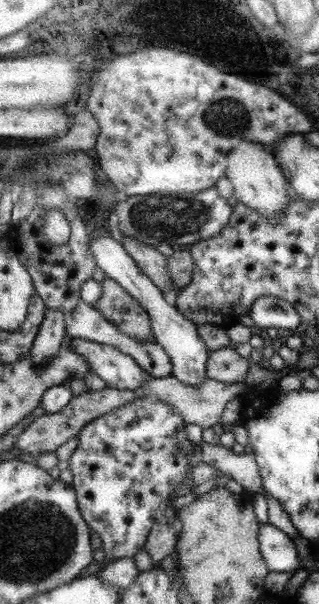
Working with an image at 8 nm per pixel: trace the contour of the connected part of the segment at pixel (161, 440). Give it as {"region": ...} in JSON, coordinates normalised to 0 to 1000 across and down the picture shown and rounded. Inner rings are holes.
{"region":[[[461,659],[426,661],[279,699],[241,719],[248,732],[213,762],[213,775],[229,785],[223,805],[260,861],[317,891],[335,927],[417,924],[451,907],[473,876],[492,866],[542,863],[561,869],[561,848],[524,826],[545,825],[542,810],[574,808],[574,791],[608,775],[599,763],[611,758],[611,735],[583,722],[583,704],[574,692],[517,667]]]}

